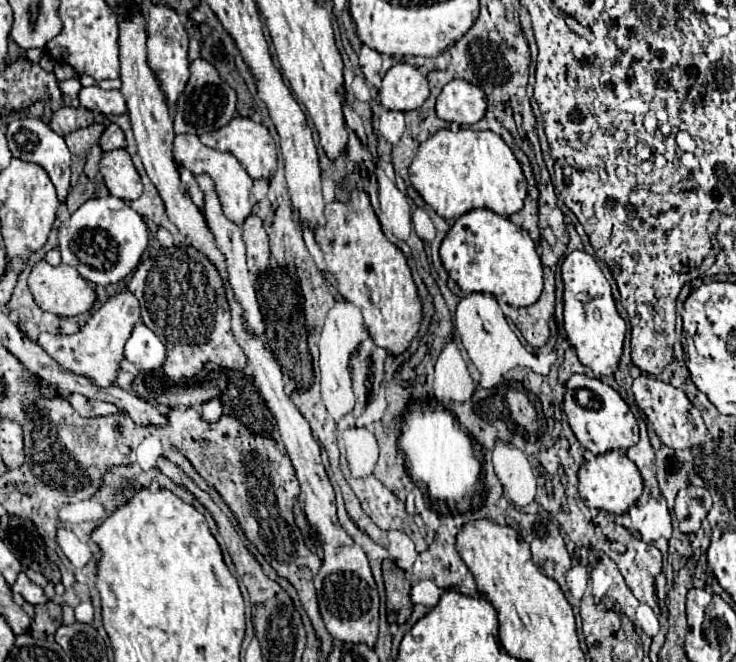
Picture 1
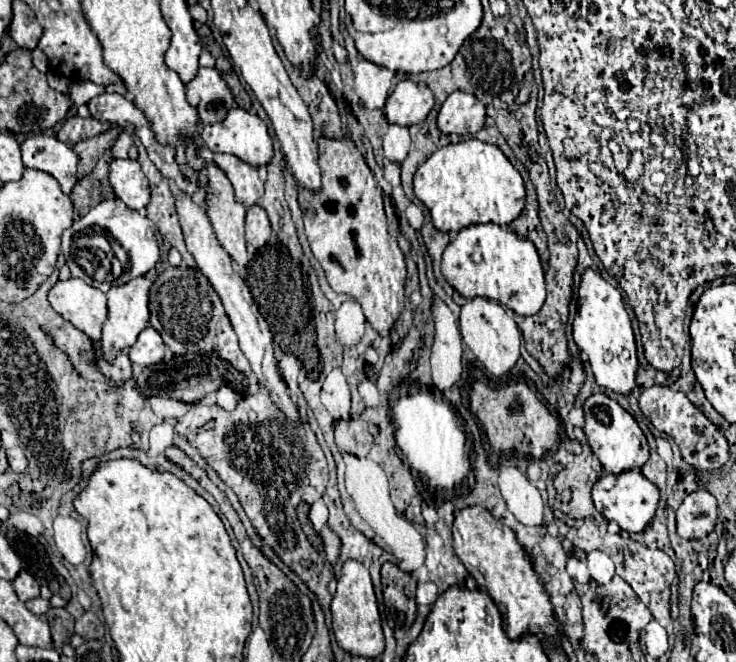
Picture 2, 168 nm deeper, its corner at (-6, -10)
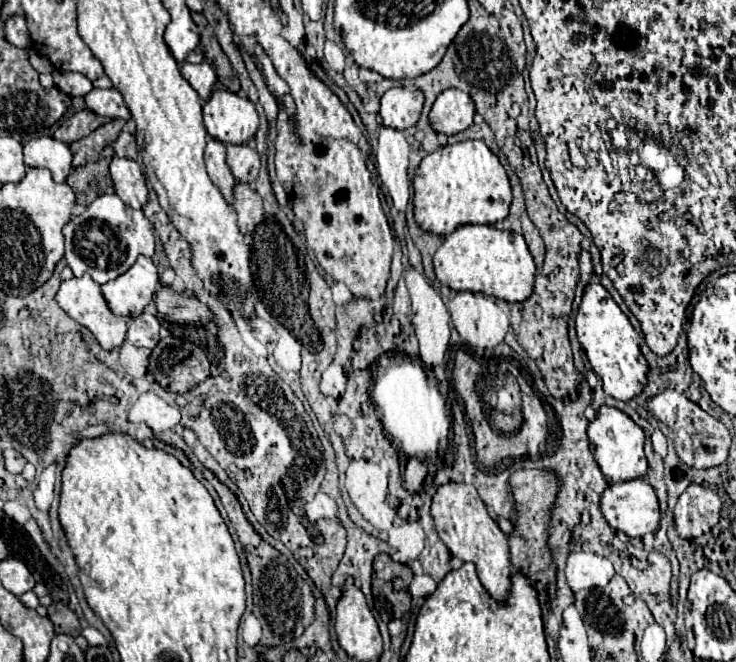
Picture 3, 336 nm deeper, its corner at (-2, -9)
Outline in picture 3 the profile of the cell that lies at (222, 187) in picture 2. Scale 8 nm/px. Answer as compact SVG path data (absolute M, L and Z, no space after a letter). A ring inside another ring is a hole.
M208 139L206 151L204 151L204 161L206 161L206 169L208 169L212 183L220 189L220 193L224 195L228 205L232 205L232 189L234 189L236 181L226 165L226 147L220 141Z

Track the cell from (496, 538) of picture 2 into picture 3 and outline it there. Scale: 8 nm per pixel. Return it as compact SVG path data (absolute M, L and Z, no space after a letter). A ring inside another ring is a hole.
M448 483L442 485L432 501L432 517L440 539L446 543L450 553L462 561L472 561L476 565L478 577L490 597L504 605L508 601L508 593L512 587L512 561L508 537L502 533L498 523L490 517L486 505L478 497L476 489L466 483Z

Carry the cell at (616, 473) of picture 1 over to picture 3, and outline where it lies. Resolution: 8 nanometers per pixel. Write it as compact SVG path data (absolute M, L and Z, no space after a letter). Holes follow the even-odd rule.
M630 479L624 483L608 485L608 489L604 489L604 493L602 493L600 509L602 509L602 515L608 521L608 525L616 531L626 533L628 537L642 537L646 533L654 533L660 523L658 497L646 479Z

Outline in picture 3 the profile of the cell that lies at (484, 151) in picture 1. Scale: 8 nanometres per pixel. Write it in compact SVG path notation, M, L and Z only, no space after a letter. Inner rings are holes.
M462 141L444 145L426 155L414 175L414 217L430 233L450 235L468 223L494 225L508 215L512 189L506 169L484 141Z

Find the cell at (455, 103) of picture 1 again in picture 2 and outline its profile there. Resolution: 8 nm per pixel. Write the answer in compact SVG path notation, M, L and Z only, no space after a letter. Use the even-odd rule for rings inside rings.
M452 92L438 112L438 128L444 134L476 134L484 126L486 106L468 92Z

